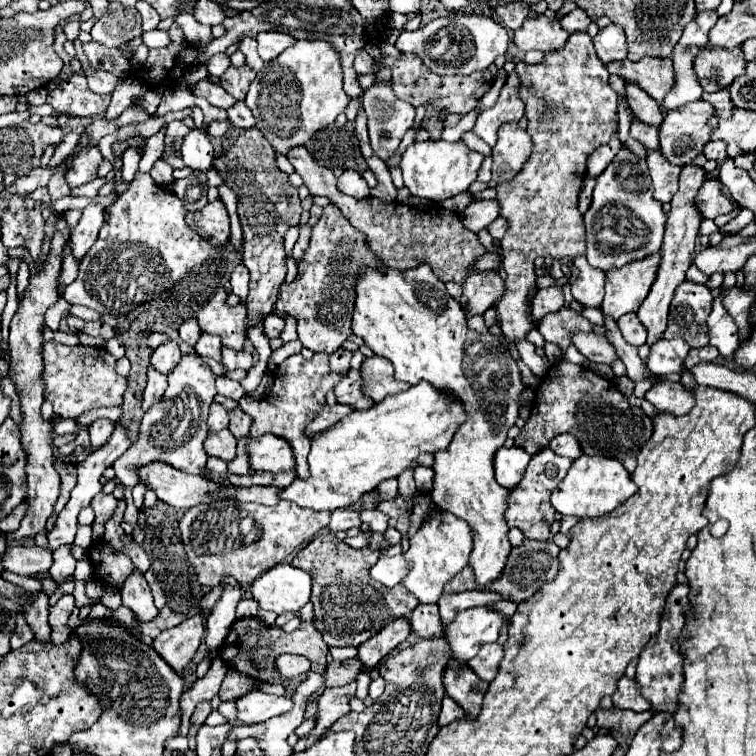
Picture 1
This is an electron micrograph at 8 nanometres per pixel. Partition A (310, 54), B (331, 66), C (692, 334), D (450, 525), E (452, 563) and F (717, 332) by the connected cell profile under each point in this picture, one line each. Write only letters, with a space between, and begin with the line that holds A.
A B
C
D E
F

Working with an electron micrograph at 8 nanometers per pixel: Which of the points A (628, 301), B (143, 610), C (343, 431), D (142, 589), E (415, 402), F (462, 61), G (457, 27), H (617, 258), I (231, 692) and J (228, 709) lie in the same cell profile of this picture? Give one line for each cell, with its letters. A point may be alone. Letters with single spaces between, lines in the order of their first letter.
A
B D
C E
F G
H
I
J

